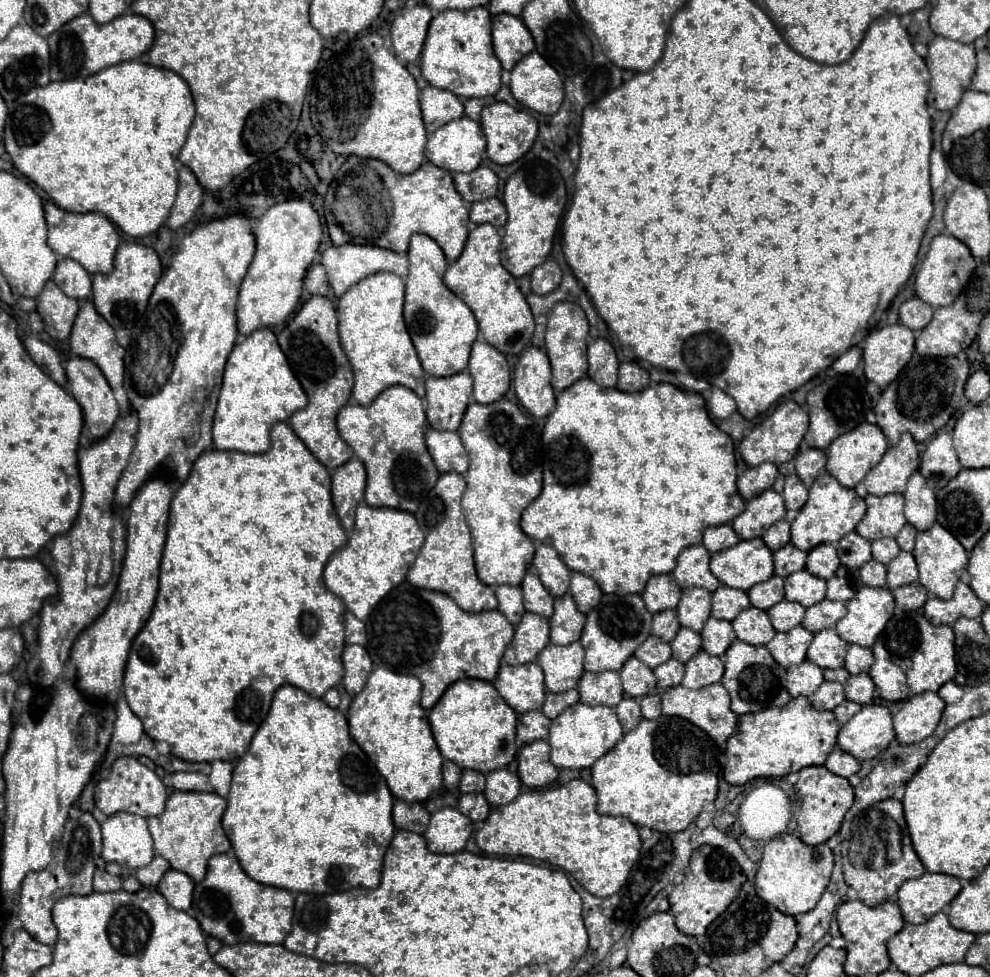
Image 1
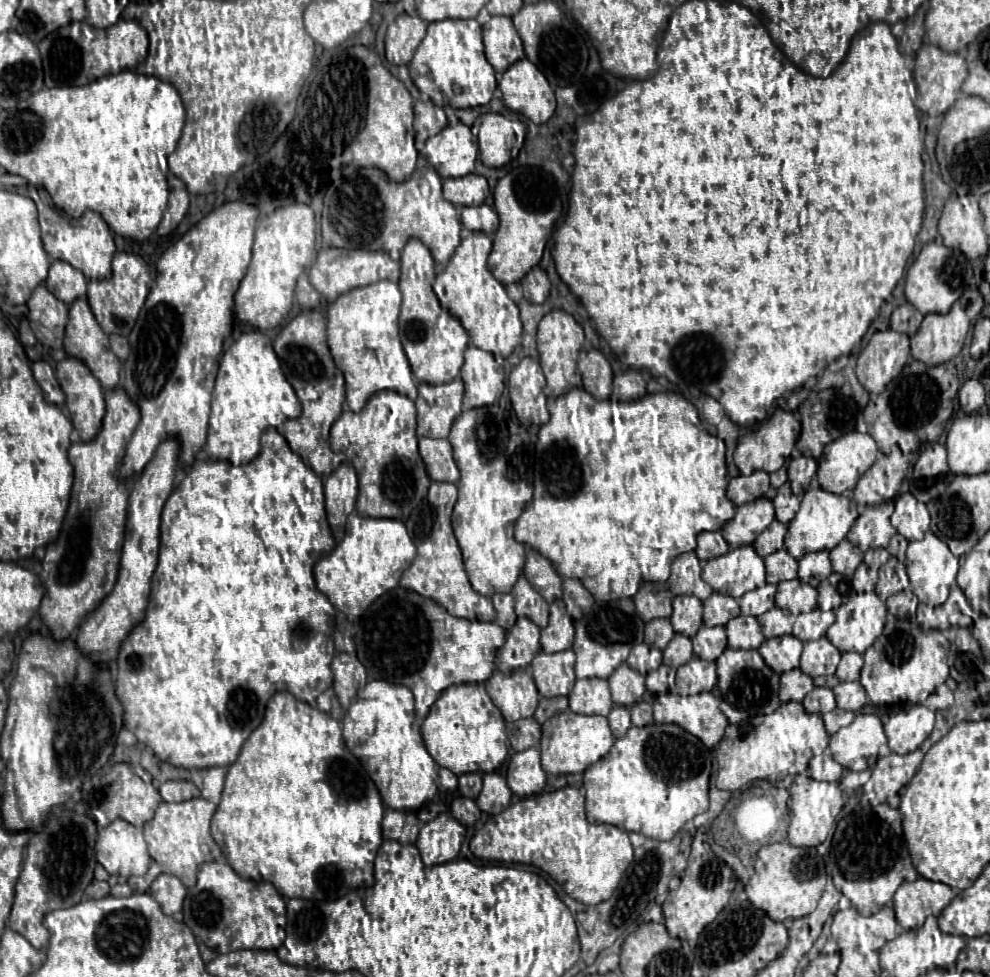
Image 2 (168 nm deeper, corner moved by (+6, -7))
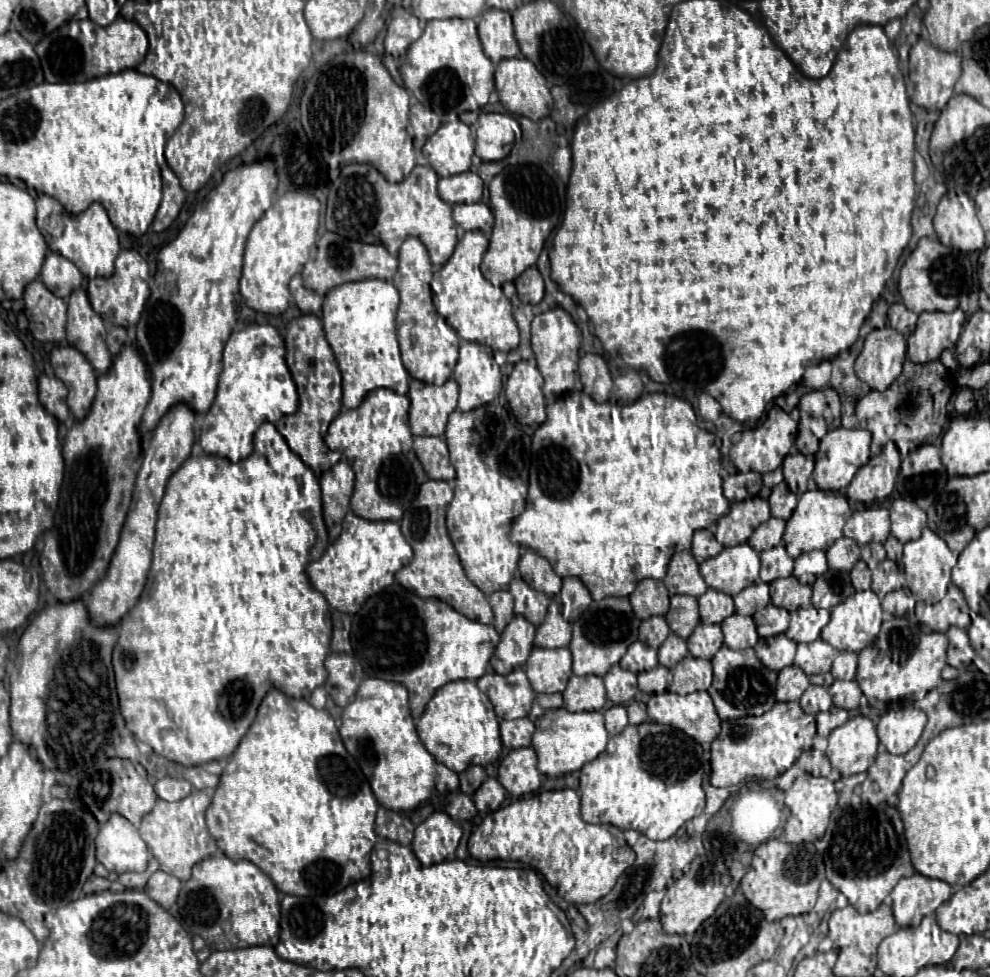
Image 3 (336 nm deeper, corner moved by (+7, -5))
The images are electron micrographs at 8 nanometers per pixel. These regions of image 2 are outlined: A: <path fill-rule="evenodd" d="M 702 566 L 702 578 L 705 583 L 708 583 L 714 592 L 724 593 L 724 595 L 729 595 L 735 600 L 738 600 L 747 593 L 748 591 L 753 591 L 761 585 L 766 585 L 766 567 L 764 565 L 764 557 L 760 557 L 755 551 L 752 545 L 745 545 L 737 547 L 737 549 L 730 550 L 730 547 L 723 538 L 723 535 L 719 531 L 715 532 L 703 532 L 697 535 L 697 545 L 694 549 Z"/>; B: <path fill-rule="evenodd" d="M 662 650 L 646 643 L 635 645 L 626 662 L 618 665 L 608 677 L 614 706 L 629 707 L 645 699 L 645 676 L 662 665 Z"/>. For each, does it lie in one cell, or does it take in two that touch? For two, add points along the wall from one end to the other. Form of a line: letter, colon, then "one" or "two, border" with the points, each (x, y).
A: two, border (730, 550), (710, 558), (703, 565)
B: two, border (625, 662), (635, 669), (644, 677)

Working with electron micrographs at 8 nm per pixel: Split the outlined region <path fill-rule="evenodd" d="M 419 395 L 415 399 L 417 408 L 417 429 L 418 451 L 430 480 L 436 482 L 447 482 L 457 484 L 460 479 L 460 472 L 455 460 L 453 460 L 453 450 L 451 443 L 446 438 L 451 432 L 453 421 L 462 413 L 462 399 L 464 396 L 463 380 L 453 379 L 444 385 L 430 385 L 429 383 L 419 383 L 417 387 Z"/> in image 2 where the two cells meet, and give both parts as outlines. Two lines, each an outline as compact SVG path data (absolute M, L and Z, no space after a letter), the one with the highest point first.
M458 377L444 385L419 383L417 391L419 395L415 399L415 407L418 438L447 438L453 421L464 410L462 409L463 380Z
M418 438L418 451L430 480L457 484L460 472L455 460L451 443L446 438Z

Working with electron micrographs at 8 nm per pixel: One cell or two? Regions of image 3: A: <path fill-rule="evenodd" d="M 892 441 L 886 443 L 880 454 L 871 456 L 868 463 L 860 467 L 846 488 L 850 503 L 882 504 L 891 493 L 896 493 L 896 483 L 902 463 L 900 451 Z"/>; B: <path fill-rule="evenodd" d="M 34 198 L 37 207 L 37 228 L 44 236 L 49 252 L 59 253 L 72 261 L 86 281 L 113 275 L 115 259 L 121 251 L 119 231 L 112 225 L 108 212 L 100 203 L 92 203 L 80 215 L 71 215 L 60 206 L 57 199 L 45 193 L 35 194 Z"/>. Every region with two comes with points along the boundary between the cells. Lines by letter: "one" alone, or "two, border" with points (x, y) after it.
A: one
B: one

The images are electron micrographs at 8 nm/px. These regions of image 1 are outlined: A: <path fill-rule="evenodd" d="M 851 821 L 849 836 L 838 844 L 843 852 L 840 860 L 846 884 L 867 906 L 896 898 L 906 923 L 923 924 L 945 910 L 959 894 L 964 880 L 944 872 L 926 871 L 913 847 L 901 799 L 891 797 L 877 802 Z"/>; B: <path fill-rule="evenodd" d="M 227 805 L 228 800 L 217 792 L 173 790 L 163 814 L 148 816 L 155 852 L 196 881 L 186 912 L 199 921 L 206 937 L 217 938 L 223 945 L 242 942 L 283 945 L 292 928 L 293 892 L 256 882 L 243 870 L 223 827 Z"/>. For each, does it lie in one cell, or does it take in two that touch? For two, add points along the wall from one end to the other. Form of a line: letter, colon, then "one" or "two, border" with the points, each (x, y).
A: two, border (926, 871), (916, 877), (907, 879), (898, 888), (896, 897)
B: two, border (232, 854), (225, 851), (216, 852), (208, 860), (204, 876), (196, 881)

